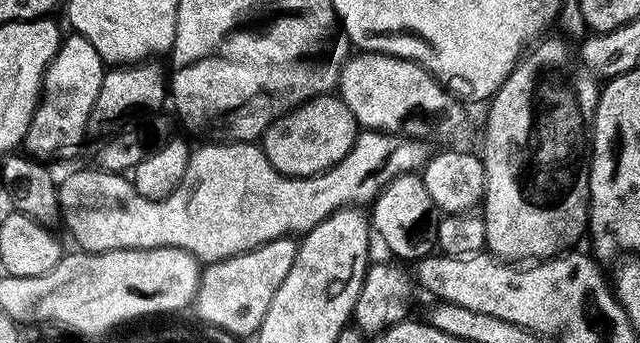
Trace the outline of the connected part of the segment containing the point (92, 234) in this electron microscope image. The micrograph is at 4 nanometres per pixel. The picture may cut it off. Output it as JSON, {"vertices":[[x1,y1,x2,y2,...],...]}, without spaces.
{"vertices":[[363,130,359,137,355,139,353,148,333,168,329,168,323,174,312,174,309,178,289,178,286,174,277,172,277,168,273,168,273,164,269,164,262,145,256,144,255,142,214,141,215,142,207,142,204,146,198,147,196,145,194,149,192,149,191,155,189,156,189,168,185,168,185,176,181,180,181,184,177,184,175,191,161,200,149,200,145,196,141,196,141,192,137,192,134,181,132,181,130,177,124,176,123,174,111,174,107,170,100,170,98,168,75,170,64,182,62,179,62,181,58,183,61,222,64,227,67,225,68,232,75,237,75,242,79,245,76,247,83,252,100,254,106,250,144,250,145,248,168,246,169,248,181,248,182,250,189,251,192,256,199,259,200,263,203,264,223,261,229,257,237,257,247,250,257,249,258,246,265,245,266,242,275,241,278,238,302,236,306,234,307,231,313,229,317,224,321,224,321,220,325,220,330,214,343,209,345,206,363,208,368,204,374,203,376,196,380,194,394,178,402,174,410,174,418,171,420,168,426,166,429,157,429,149,427,150,428,143,426,141,408,138,401,134,385,134,381,130]]}

